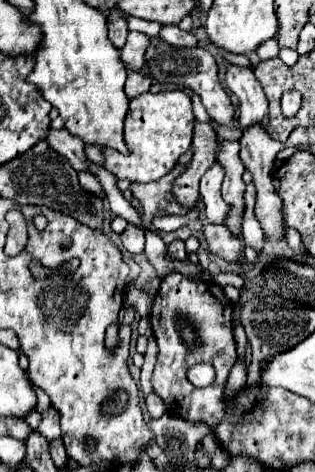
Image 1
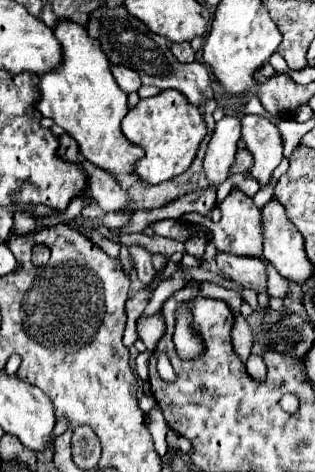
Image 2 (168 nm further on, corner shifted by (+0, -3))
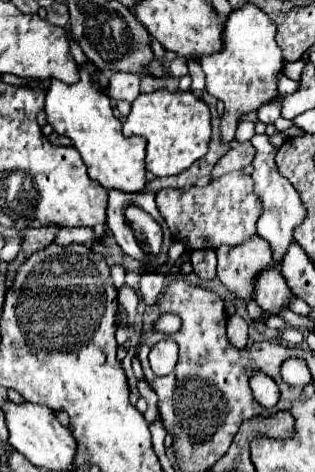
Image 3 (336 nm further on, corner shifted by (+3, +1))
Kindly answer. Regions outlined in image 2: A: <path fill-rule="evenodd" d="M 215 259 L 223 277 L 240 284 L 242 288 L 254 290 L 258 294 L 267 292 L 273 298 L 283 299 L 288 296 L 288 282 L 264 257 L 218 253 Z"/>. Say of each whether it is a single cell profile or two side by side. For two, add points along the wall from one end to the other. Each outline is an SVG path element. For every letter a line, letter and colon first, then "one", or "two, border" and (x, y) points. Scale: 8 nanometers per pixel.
A: two, border (261, 257), (260, 259), (266, 266), (267, 271), (267, 291)

